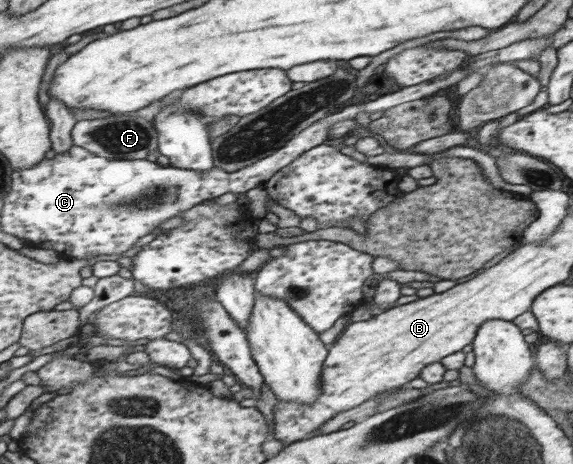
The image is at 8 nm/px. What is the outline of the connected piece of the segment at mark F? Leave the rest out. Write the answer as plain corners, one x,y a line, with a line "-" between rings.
114,115
100,120
79,120
72,129
72,142
107,160
139,160
158,152
158,131
152,122
130,115

